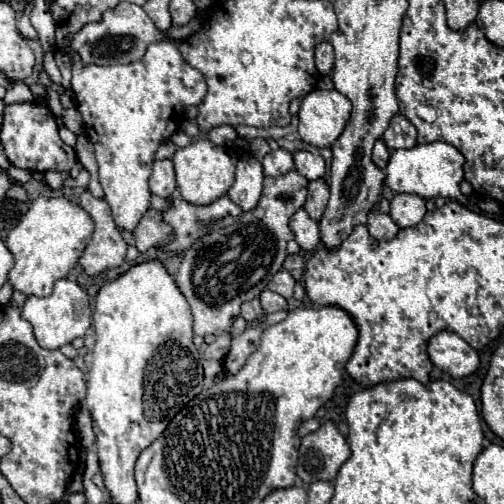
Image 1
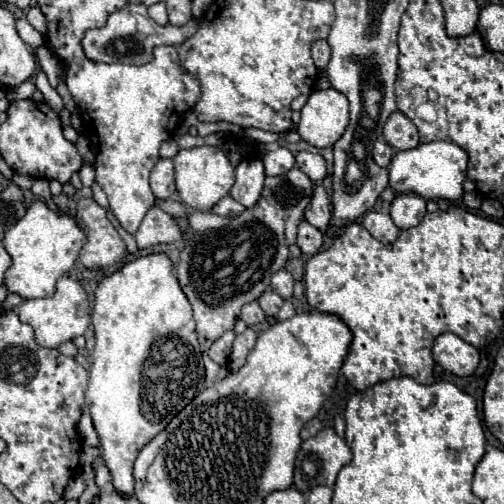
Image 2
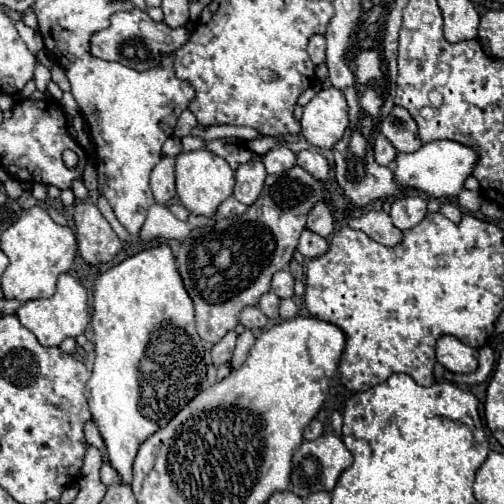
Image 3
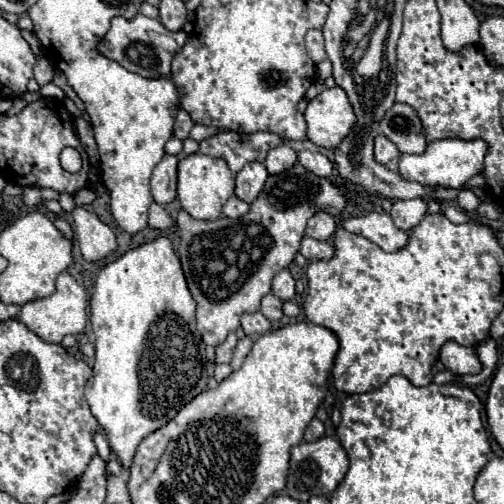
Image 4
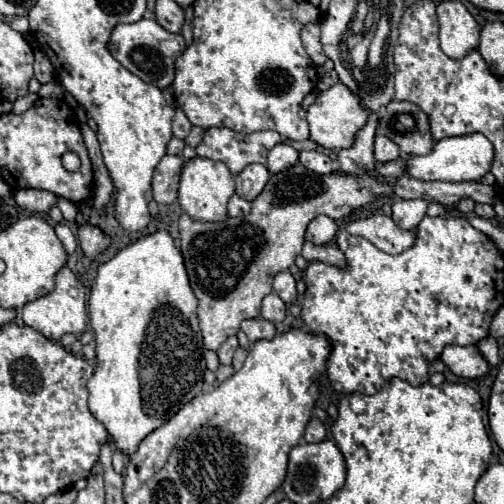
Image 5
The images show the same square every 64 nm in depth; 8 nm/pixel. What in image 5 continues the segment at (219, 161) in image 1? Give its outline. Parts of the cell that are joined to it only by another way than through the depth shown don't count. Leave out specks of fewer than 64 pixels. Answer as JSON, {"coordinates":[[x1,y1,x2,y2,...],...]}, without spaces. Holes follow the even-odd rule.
{"coordinates":[[192,158,186,162,180,176,178,202,182,210,196,222,224,222,228,218,228,200,234,194,234,178,222,162,206,158]]}

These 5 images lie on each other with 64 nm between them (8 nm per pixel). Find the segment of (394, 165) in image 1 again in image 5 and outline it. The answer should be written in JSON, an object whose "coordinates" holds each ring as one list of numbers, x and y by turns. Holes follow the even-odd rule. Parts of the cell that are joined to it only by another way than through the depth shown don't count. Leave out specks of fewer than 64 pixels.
{"coordinates":[[476,132,468,136,452,136,452,138,438,140,430,154,410,158,408,176,418,178,418,180,444,180,444,182,480,180,484,174,490,172,492,160,494,160,494,148,486,136,476,134]]}

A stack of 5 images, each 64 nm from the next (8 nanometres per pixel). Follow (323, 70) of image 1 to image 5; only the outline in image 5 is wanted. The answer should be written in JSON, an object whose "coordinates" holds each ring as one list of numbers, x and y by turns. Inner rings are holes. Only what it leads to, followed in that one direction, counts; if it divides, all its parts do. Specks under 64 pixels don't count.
{"coordinates":[[306,24,300,32,300,38,302,38,302,44,308,52,308,56,314,60,316,66,324,66,326,62,326,56,322,52,322,46,320,46,320,26,318,24]]}

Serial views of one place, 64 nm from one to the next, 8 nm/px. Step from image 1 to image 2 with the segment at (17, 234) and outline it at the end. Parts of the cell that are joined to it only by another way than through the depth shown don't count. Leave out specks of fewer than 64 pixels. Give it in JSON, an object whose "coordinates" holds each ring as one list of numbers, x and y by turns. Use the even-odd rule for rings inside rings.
{"coordinates":[[34,202,22,220,18,220,2,240,6,252,12,258,12,264,4,276,4,286,10,294,18,294,20,298,46,298,56,290,56,280,64,276,76,262,78,252,84,244,84,232,78,222,64,214,58,216,44,202]]}

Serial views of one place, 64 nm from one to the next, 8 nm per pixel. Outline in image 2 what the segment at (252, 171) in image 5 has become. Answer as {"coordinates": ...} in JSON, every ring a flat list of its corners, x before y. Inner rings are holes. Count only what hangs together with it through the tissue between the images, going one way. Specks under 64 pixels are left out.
{"coordinates":[[260,158,242,160,235,167,235,182,230,190,230,196,244,204,246,208,254,206,260,198,264,186,264,164]]}

